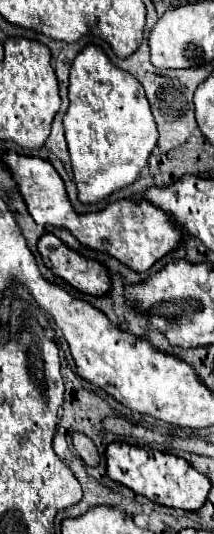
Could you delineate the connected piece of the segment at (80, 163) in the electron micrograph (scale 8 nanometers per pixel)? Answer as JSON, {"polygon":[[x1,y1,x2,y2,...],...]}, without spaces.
{"polygon":[[99,46,83,48,71,64,69,110,63,118,63,126,65,126,65,140,67,140,71,166,73,166,73,180,77,184,77,198,81,204,103,200,113,192,117,192,119,188,133,184,139,178,141,168,147,166,147,160,153,148,157,146,157,138,159,138,143,86,139,86,139,82,125,70,113,66,107,54]]}

